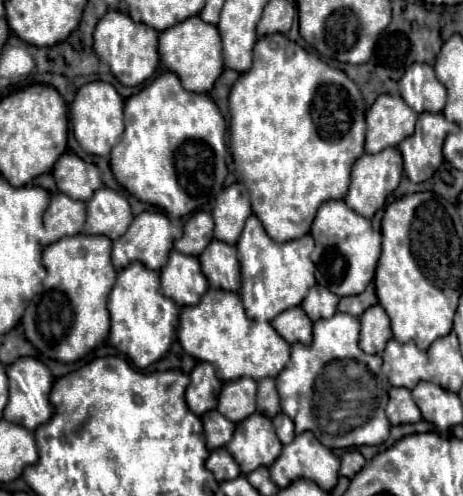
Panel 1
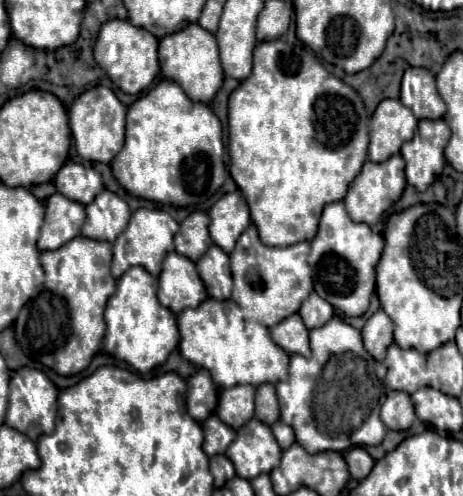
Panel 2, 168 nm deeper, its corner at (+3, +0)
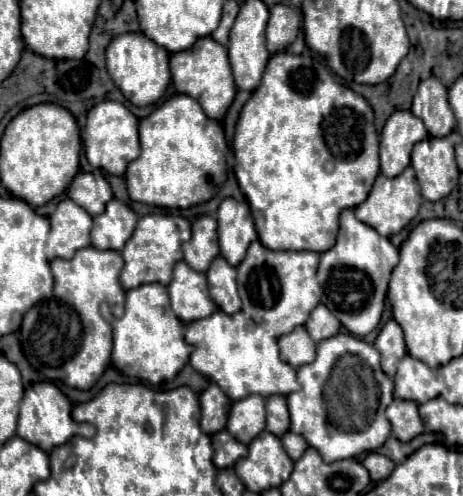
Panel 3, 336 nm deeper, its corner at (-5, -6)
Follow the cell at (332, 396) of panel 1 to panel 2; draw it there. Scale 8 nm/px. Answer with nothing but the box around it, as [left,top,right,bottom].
[276,317,386,453]

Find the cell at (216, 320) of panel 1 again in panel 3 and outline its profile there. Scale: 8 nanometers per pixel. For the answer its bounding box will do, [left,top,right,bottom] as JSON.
[184,309,300,401]

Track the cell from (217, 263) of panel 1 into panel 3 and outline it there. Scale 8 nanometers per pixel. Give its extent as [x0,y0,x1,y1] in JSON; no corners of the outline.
[206,255,240,313]

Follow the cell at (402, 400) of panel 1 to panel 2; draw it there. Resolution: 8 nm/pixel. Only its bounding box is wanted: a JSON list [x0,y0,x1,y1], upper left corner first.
[380,391,416,431]

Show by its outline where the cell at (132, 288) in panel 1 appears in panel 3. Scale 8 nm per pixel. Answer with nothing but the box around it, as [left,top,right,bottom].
[112,283,192,385]

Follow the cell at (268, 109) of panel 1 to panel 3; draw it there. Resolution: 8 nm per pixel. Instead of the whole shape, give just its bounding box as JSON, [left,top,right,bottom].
[234,51,380,251]

